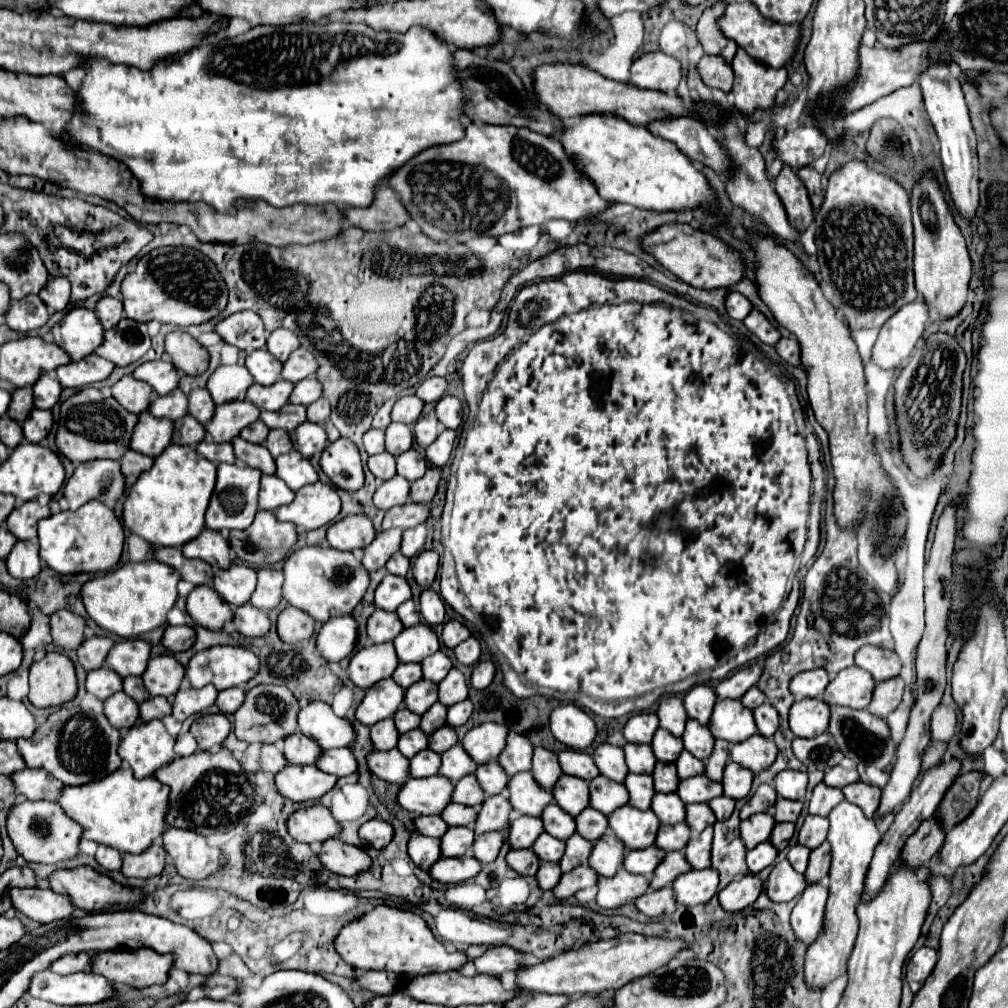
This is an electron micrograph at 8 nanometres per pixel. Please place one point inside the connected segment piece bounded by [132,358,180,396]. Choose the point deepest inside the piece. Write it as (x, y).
(161, 375)

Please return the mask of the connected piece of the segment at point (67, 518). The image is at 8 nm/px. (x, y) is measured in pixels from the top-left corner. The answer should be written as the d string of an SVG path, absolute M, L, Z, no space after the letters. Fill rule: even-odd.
M86 502L76 512L58 512L38 522L40 558L58 574L108 572L122 554L124 530L114 512L102 502Z

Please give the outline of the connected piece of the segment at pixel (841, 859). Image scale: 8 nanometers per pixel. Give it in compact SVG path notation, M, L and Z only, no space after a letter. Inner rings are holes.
M854 782L850 786L844 786L842 792L848 802L846 800L840 802L840 806L836 806L836 810L828 814L828 820L830 820L828 842L832 846L832 866L830 866L830 896L826 904L824 932L812 946L808 946L806 962L804 962L804 984L810 990L824 990L832 980L846 974L846 964L848 964L848 958L852 954L854 940L858 934L856 906L864 888L864 876L866 876L870 858L882 838L876 822L870 820L876 816L876 808L880 802L880 788L864 784L864 782Z

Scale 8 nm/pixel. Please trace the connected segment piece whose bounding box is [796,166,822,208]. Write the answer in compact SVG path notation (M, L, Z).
M804 166L798 172L798 178L804 182L804 186L808 188L810 194L810 202L814 208L820 208L822 204L822 196L820 196L820 174L812 168L812 166Z

